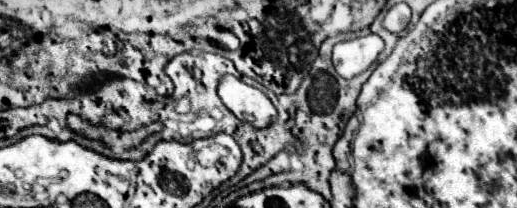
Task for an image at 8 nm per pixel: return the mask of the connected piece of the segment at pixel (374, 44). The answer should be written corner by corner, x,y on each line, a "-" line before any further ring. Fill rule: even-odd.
369,34
363,38
339,42
333,48
333,66
339,76
351,80
365,72
377,56
383,52
385,44
377,34

